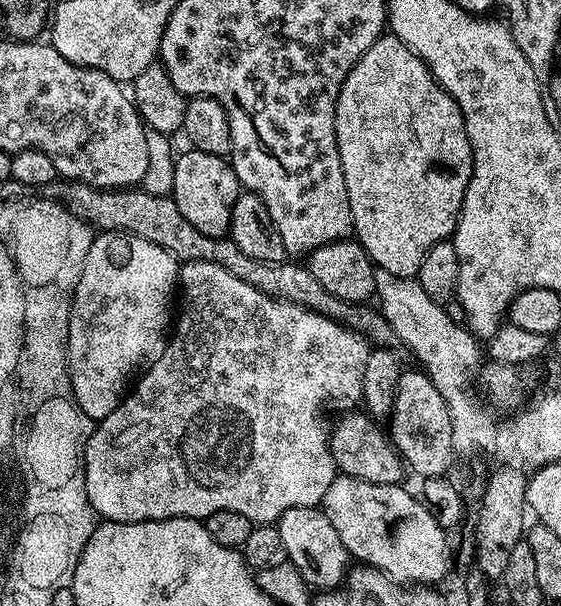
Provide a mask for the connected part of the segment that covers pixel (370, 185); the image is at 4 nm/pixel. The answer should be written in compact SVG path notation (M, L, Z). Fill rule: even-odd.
M383 35L378 41L371 43L371 47L367 47L367 51L353 64L345 80L341 83L341 90L337 96L337 106L335 107L335 135L339 147L339 159L343 167L343 179L347 183L348 202L351 203L353 230L356 240L361 242L364 249L369 252L369 257L373 260L374 266L382 272L399 275L400 277L416 278L426 251L435 243L448 240L457 228L462 201L465 198L465 184L469 182L469 176L473 174L473 152L469 146L465 120L461 114L459 103L455 103L453 96L433 78L432 71L425 66L423 59L419 55L415 55L410 51L399 38L392 35ZM427 127L433 127L435 135L433 135L431 147L425 149L425 142L421 141L421 139L425 139L423 133L427 131Z

